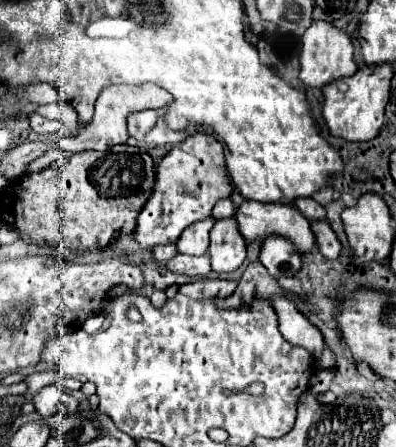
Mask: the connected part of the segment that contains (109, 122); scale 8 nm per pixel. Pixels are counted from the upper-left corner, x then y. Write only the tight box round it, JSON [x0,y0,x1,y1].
[63,83,173,153]

